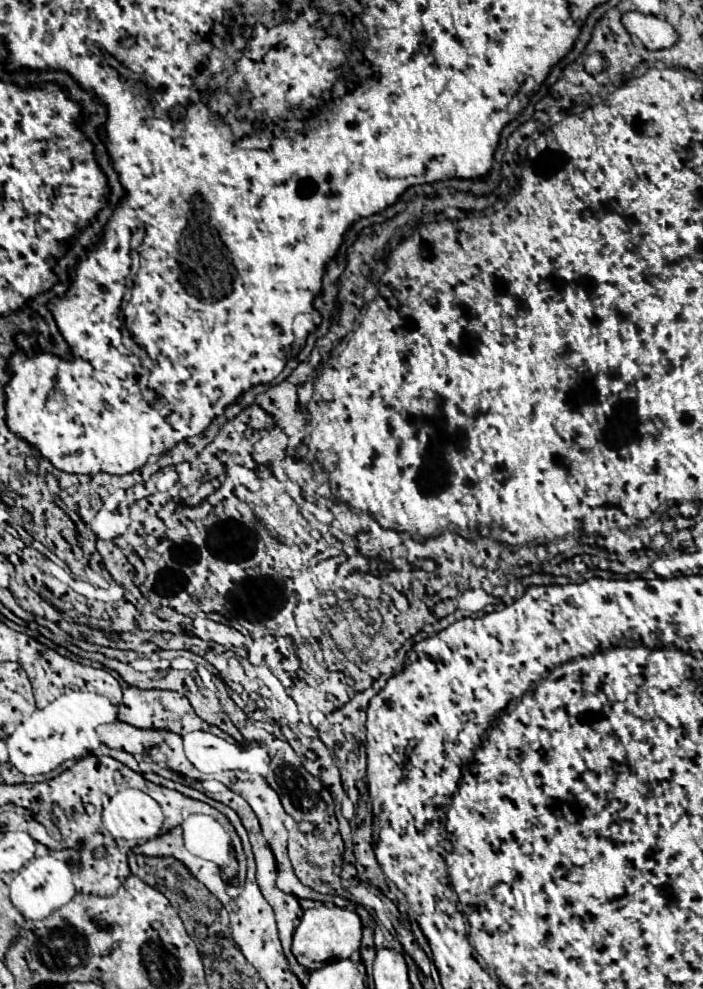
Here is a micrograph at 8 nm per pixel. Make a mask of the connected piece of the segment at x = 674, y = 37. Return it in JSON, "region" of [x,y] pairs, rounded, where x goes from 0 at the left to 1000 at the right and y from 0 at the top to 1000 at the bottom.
{"region":[[[892,12],[886,16],[886,26],[898,36],[906,36],[923,51],[954,49],[966,40],[963,30],[946,18],[937,18],[937,16]]]}

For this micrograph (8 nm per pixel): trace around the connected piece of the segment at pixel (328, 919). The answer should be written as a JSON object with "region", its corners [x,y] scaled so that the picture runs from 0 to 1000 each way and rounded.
{"region":[[[457,914],[454,918],[434,920],[428,934],[420,938],[414,961],[428,977],[434,977],[437,981],[451,981],[471,971],[496,969],[511,959],[511,954],[514,954],[514,928],[494,918]]]}

